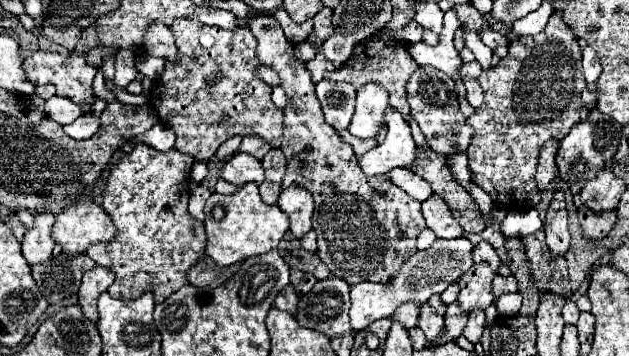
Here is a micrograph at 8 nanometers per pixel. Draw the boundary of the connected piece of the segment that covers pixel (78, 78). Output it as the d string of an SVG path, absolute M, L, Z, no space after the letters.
M21 51L25 59L25 71L35 85L55 85L59 97L67 97L77 105L93 105L97 95L93 91L93 79L97 67L87 63L87 51L69 51L69 53L53 53L53 51Z

